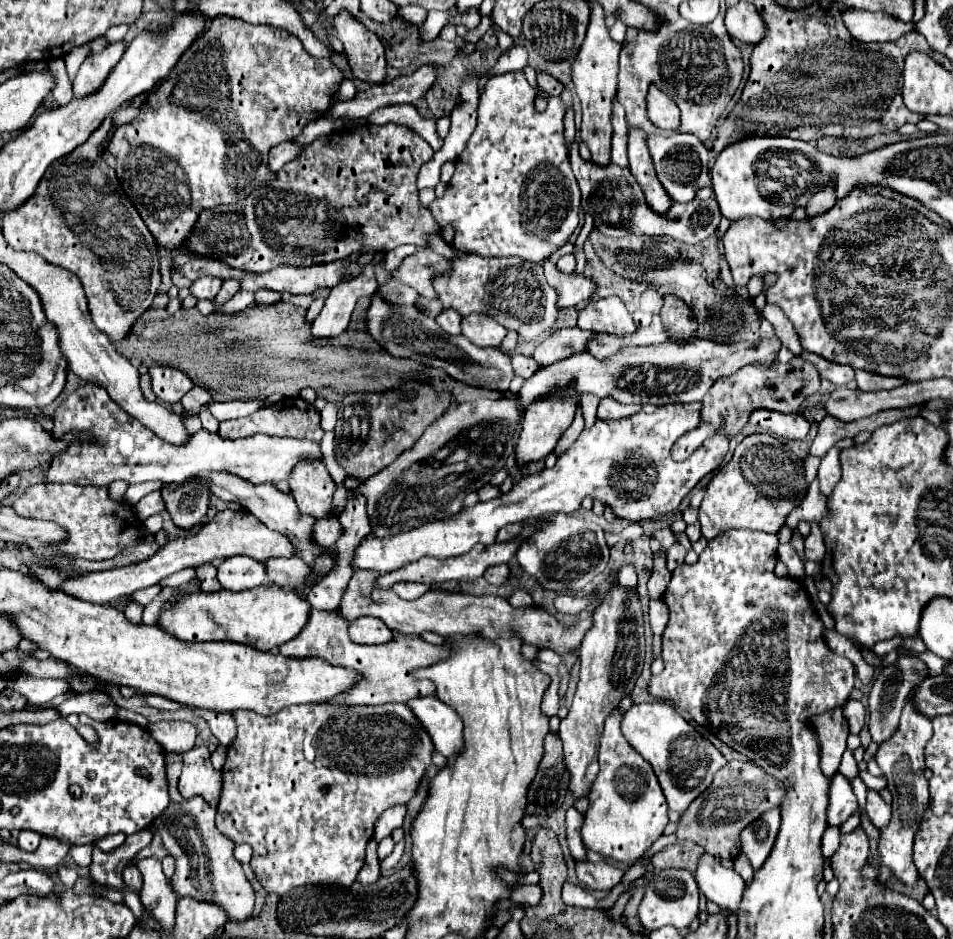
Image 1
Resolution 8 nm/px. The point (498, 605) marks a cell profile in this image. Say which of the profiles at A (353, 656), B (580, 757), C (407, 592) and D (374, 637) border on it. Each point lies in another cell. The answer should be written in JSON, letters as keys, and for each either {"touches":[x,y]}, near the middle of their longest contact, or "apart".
{"A":{"touches":[407,635]},"B":{"touches":[584,633]},"C":{"touches":[408,599]},"D":{"touches":[377,618]}}

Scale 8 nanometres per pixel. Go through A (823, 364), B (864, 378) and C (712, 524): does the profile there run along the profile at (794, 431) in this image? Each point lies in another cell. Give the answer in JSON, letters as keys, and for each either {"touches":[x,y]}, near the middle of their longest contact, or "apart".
{"A":"apart","B":"apart","C":{"touches":[771,433]}}

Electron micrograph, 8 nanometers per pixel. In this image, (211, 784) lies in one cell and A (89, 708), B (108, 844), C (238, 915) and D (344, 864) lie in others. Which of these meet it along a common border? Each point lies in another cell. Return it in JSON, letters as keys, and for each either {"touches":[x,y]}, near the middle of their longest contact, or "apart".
{"A":"apart","B":"apart","C":{"touches":[202,797]},"D":{"touches":[221,787]}}

